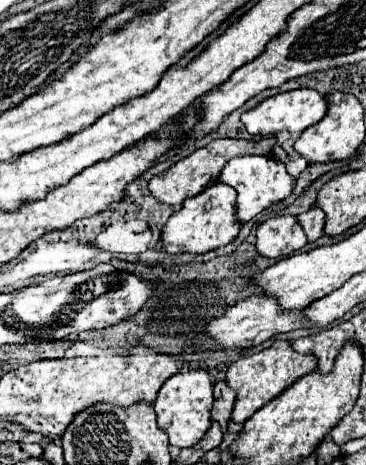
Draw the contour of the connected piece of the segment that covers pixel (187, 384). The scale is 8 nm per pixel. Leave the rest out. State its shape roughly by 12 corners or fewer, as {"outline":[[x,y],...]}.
{"outline":[[205,370],[171,376],[153,404],[177,448],[211,426],[213,384]]}

